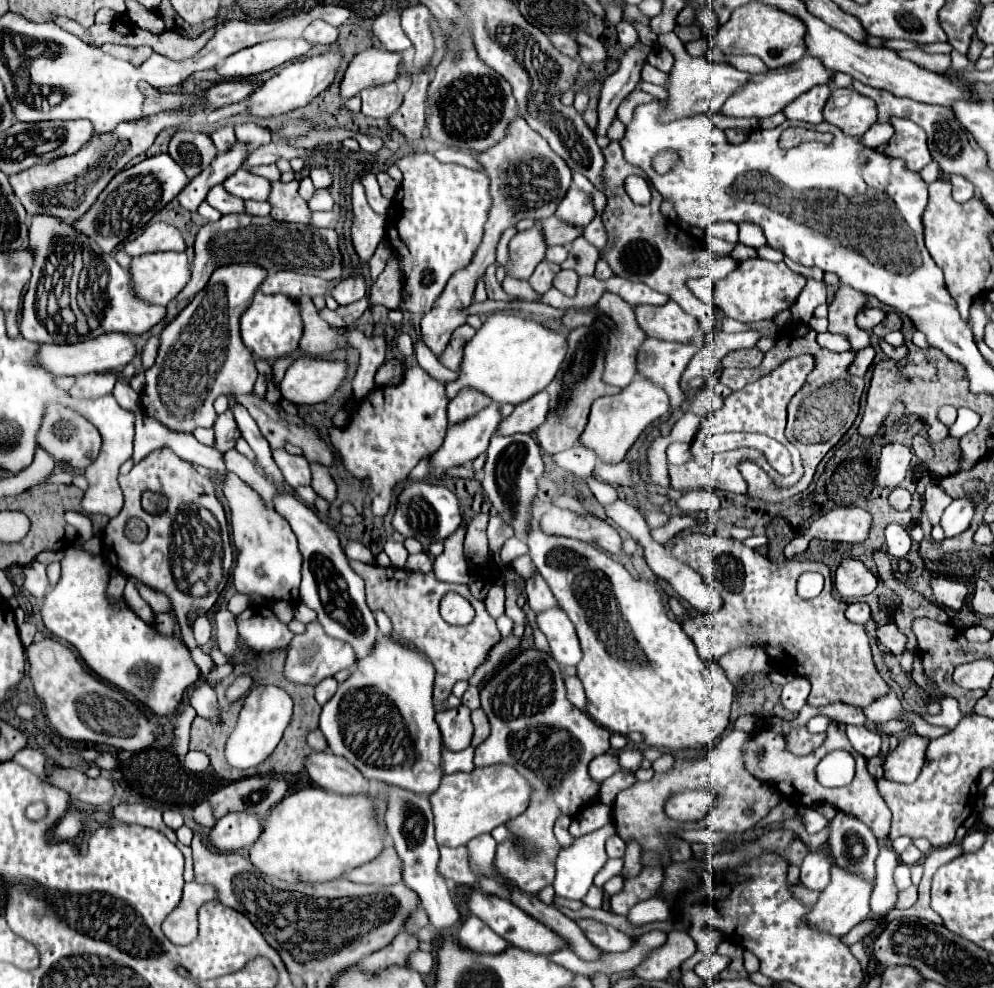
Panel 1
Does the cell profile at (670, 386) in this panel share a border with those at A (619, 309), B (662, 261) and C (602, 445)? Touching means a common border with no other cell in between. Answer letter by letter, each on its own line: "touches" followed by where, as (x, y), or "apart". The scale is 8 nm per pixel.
A: touches (635, 356)
B: touches (690, 360)
C: touches (659, 388)

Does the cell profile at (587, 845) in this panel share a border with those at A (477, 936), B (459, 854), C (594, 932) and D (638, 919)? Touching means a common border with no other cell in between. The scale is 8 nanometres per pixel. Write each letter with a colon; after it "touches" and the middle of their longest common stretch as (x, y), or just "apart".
A: apart
B: apart
C: apart
D: apart

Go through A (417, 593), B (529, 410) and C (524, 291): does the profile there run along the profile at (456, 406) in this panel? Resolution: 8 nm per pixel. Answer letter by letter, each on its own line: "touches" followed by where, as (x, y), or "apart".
A: apart
B: apart
C: apart

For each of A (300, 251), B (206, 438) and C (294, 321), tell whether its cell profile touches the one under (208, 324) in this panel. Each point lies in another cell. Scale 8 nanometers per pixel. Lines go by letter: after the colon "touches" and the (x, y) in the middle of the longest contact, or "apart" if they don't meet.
A: touches (228, 264)
B: touches (202, 426)
C: touches (239, 326)

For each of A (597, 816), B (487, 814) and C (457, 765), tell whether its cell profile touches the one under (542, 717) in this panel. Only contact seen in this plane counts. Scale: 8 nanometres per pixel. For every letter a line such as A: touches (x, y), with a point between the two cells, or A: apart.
A: touches (583, 809)
B: touches (520, 775)
C: touches (473, 758)

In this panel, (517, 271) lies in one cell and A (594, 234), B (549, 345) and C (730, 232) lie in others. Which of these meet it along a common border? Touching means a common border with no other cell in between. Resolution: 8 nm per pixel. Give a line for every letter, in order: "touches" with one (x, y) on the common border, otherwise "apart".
A: apart
B: apart
C: apart

